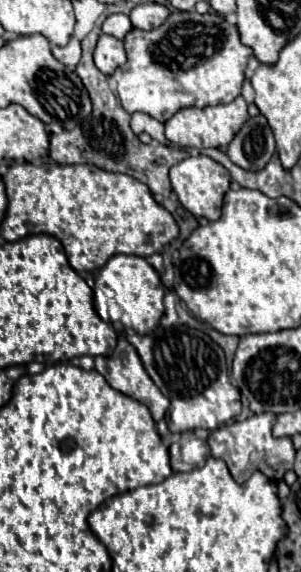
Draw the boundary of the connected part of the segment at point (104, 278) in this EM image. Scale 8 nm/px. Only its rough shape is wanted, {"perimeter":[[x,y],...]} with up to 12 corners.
{"perimeter":[[137,255],[99,271],[93,305],[101,319],[139,335],[165,313],[165,285]]}

